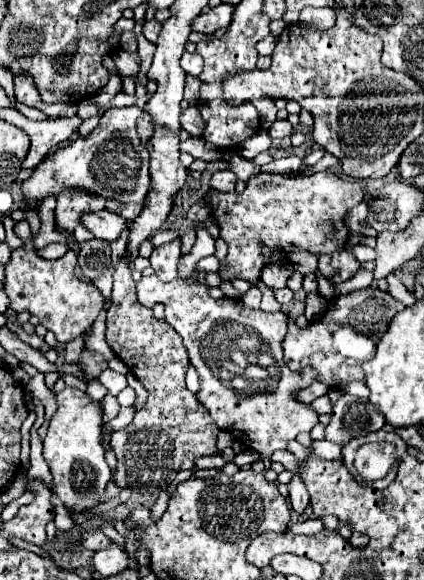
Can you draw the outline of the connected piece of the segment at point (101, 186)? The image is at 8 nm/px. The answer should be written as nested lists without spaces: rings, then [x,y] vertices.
[[[136,105],[130,107],[110,107],[100,117],[98,127],[86,135],[78,137],[70,145],[62,145],[56,153],[52,153],[44,163],[36,167],[32,177],[28,177],[22,183],[24,201],[28,205],[40,203],[46,195],[58,195],[66,187],[78,187],[86,191],[94,191],[94,195],[110,197],[122,203],[142,203],[148,185],[150,185],[150,173],[148,173],[148,161],[150,155],[146,147],[140,145],[140,139],[136,135],[136,119],[142,115],[142,109]]]

